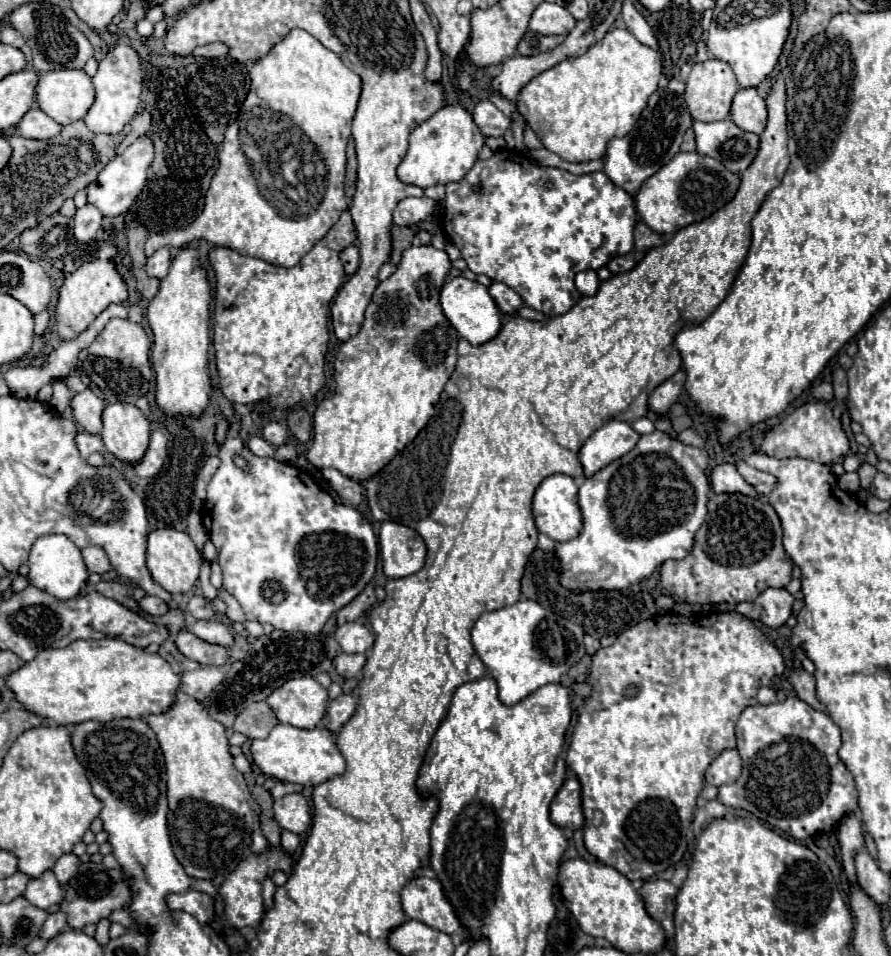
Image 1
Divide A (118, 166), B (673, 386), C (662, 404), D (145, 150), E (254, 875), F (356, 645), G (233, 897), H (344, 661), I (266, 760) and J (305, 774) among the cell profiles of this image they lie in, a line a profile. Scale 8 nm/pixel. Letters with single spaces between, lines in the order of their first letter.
A D
B C
E G
F
H
I J

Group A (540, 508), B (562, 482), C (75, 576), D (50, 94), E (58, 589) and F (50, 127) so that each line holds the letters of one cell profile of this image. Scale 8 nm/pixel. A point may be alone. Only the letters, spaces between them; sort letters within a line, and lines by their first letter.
A B
C E
D
F

